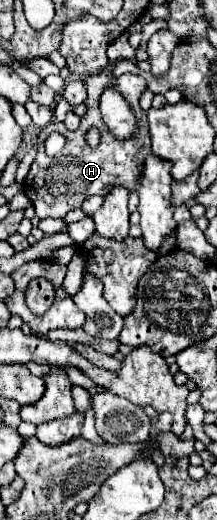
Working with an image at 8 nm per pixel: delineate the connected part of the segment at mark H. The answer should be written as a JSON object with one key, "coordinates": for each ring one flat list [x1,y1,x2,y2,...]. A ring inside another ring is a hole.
{"coordinates":[[102,71,98,75,90,75,84,83,88,89,88,111,82,115,82,123,78,131,70,133,68,129,60,127,60,123,50,123,42,129,38,135,38,157,30,167,30,173,26,175,24,181,24,193,32,201,36,217,38,219,48,219,48,217,64,217,72,209,80,209,82,201,90,195,108,195,114,187,122,185,128,187,130,191,138,185,138,179,142,177,142,163,150,151,150,133,148,133,148,119,146,111,140,109,138,99,146,91,146,81,140,75,134,73,124,73,122,77,116,79,118,91,130,101,132,109,136,111,138,117,138,137,130,141,114,141,114,137,108,137,106,125,102,125,102,117,98,113,98,93,102,93,102,87,108,85,108,71],[96,127,100,131,100,143,96,149,88,149,86,145,86,133,88,129],[50,133,62,133,66,137,66,147,60,157,48,157,44,153,44,141]]}

